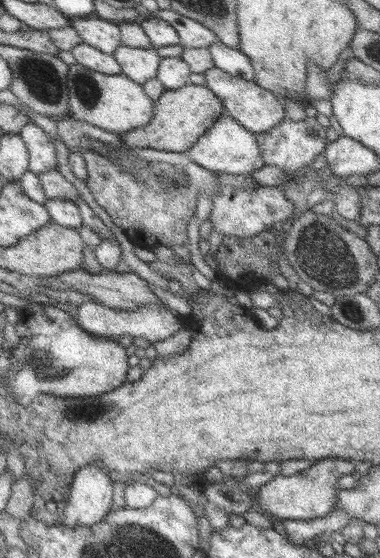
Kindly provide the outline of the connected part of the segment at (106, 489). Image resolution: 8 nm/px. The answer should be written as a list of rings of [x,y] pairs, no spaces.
[[[98,463],[78,470],[70,484],[61,524],[74,528],[100,523],[114,509],[113,484]]]

